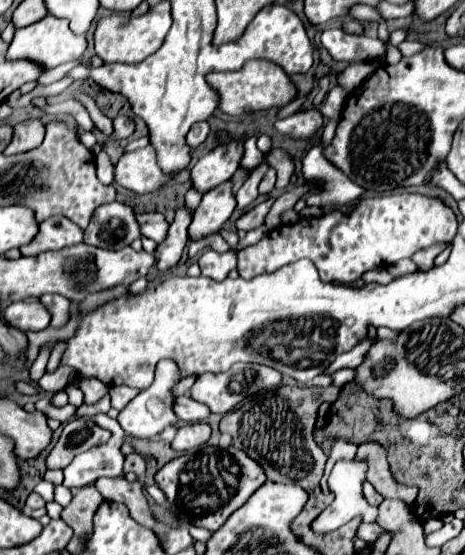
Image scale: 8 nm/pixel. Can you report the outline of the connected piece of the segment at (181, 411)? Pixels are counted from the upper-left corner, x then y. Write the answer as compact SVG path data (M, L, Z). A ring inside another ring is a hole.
M178 396L174 402L174 412L182 422L202 422L212 414L198 400L190 400L190 396Z

